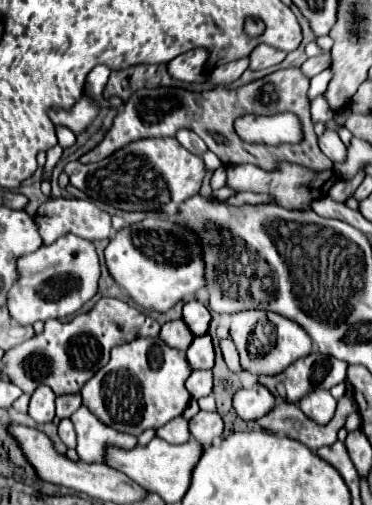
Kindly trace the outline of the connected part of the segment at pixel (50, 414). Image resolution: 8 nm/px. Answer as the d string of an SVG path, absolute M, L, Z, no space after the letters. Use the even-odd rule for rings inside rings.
M41 385L35 389L29 401L29 411L27 411L37 423L49 423L55 417L55 393L47 387Z

